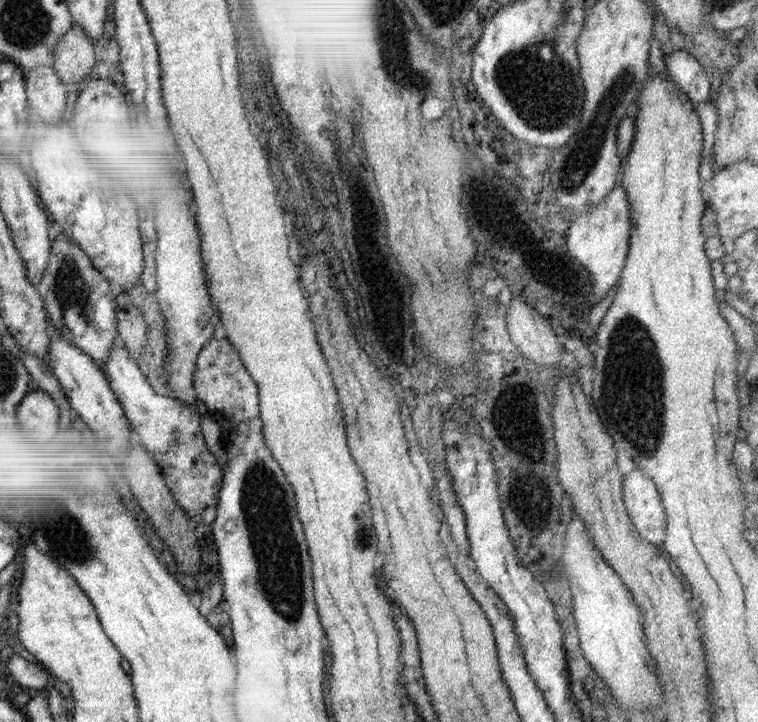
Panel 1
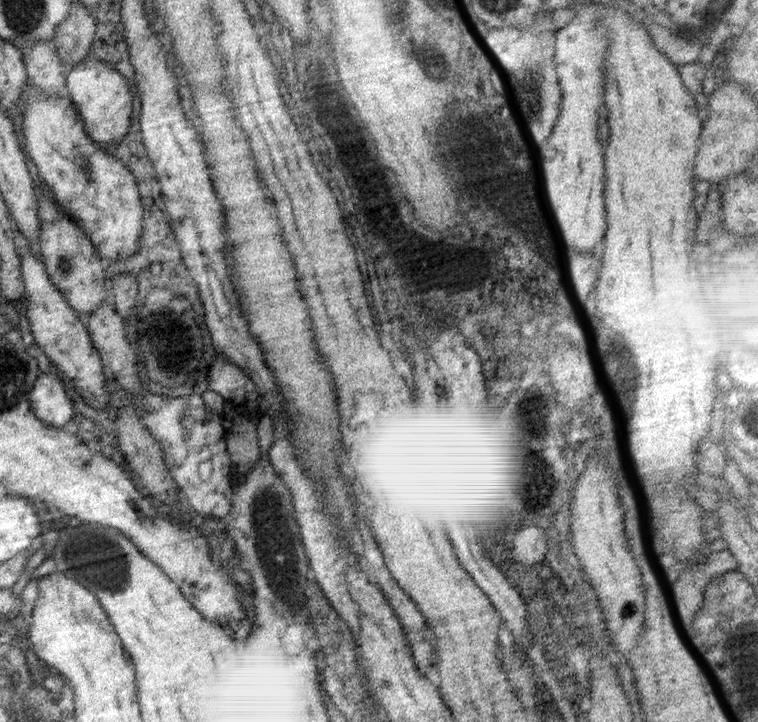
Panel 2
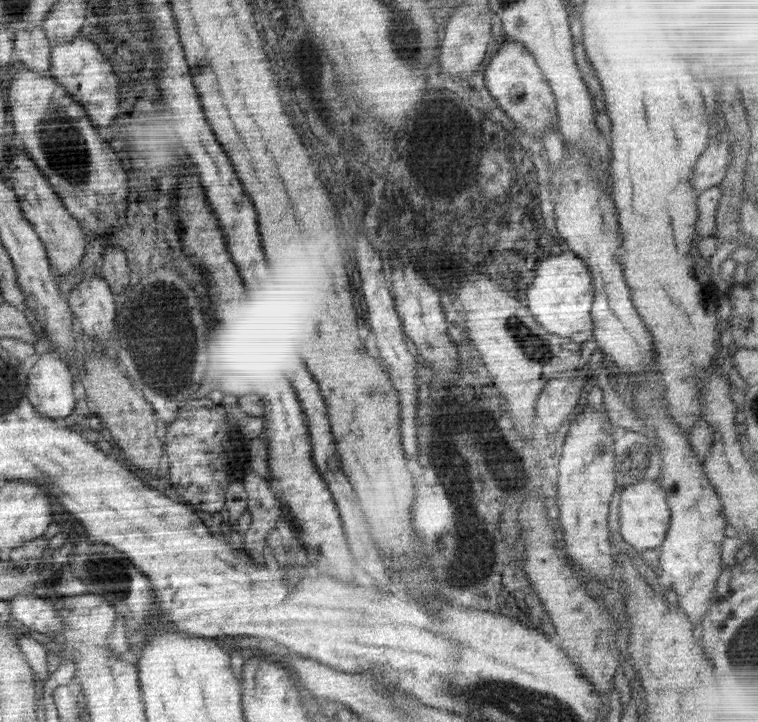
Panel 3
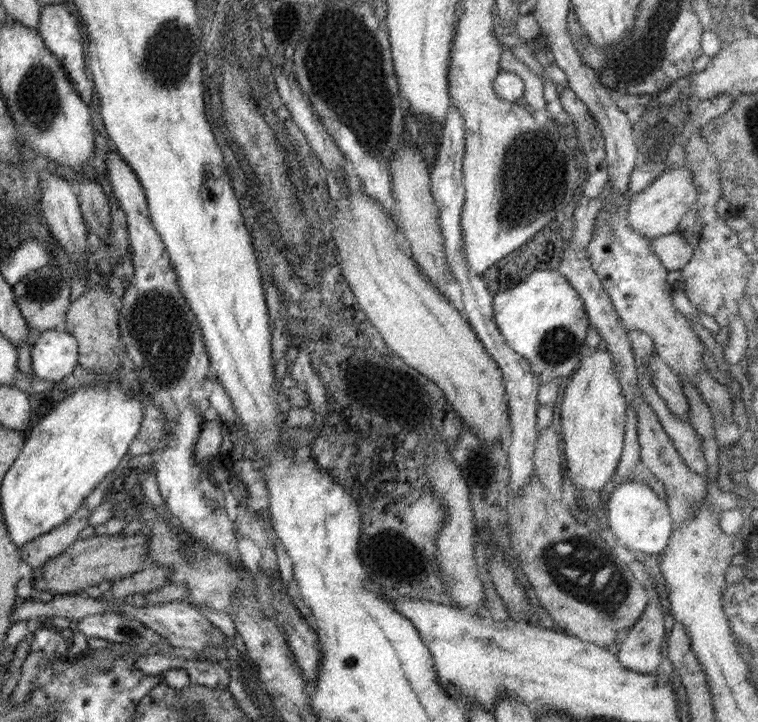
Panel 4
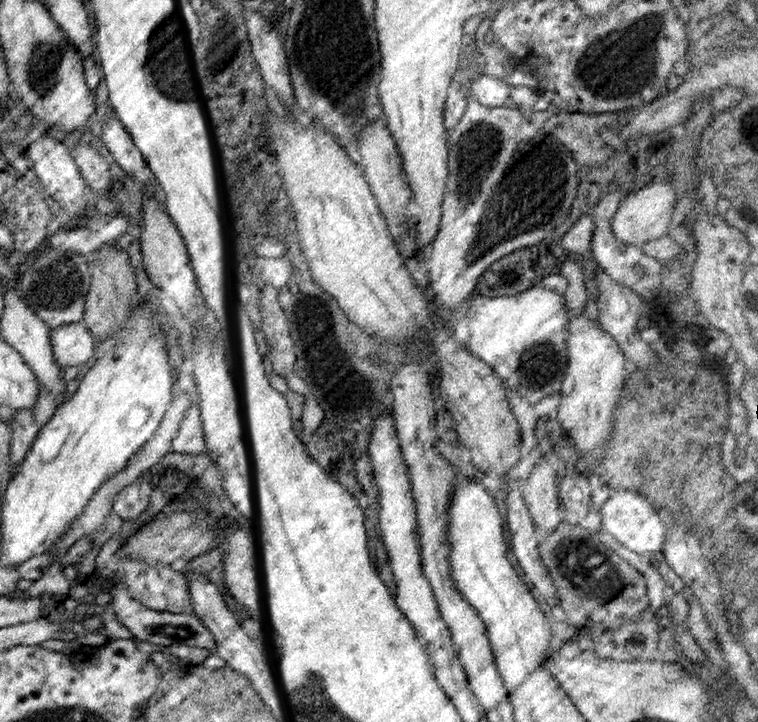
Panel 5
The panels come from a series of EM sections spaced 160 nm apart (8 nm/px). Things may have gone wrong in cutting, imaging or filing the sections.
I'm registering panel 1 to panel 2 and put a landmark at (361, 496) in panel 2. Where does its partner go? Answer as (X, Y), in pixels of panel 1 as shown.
(355, 498)

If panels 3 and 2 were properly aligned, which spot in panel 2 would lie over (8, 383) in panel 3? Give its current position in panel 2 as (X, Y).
(10, 382)

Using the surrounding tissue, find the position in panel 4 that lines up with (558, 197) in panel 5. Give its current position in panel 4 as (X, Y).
(564, 196)

